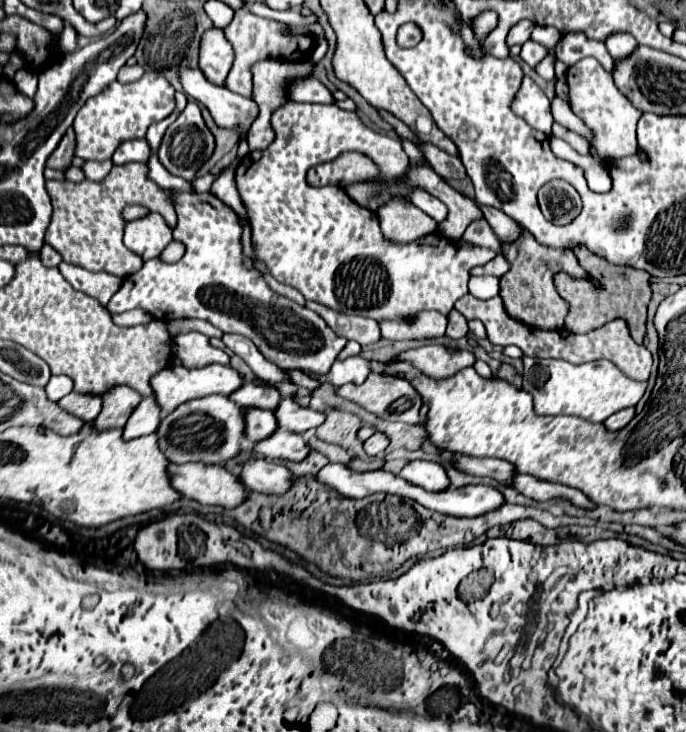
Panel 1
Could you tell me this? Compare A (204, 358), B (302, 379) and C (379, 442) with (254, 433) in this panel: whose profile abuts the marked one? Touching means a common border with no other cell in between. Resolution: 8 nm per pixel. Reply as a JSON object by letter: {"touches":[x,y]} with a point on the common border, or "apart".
{"A":"apart","B":"apart","C":"apart"}

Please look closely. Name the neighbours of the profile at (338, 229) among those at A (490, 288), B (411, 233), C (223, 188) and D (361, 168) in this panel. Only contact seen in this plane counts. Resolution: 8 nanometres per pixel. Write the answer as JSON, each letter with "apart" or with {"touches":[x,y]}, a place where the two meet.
{"A":{"touches":[467,283]},"B":{"touches":[393,240]},"C":{"touches":[239,197]},"D":{"touches":[335,159]}}

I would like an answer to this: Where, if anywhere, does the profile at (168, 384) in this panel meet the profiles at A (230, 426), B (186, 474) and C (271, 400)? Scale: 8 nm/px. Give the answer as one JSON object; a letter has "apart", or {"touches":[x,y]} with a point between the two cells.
{"A":{"touches":[195,398]},"B":"apart","C":{"touches":[238,388]}}

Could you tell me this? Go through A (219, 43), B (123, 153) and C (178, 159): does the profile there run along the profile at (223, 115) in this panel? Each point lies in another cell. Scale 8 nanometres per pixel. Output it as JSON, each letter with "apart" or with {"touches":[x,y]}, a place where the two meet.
{"A":{"touches":[208,79]},"B":"apart","C":{"touches":[195,101]}}

